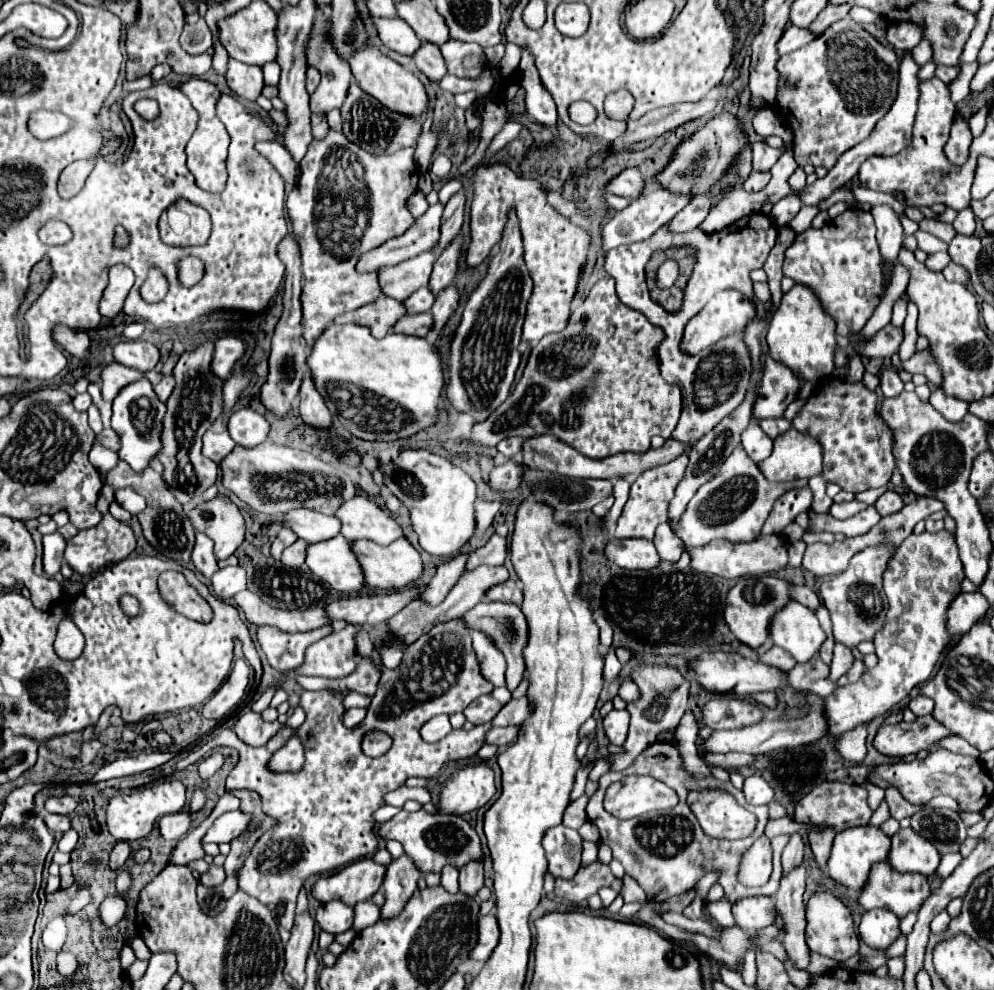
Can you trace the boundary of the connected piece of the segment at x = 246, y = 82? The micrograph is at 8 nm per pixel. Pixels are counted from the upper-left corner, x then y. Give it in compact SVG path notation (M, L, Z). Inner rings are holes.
M229 58L229 70L225 78L227 78L227 86L231 88L231 92L235 92L239 98L255 100L261 94L263 74L259 66L249 66L249 64Z

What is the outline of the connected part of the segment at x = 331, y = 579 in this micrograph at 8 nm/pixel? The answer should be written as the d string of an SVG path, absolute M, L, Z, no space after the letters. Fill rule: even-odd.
M337 534L325 542L307 546L307 566L309 570L329 582L337 592L349 594L363 588L361 566L351 552L351 544Z

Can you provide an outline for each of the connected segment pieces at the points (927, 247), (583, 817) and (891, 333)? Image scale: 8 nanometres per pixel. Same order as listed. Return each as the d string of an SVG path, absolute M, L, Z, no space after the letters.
M917 230L913 236L917 238L917 248L921 248L927 254L933 254L933 252L939 252L939 250L947 250L947 244L941 242L939 238L935 238L933 234Z
M583 794L579 800L573 800L567 810L565 810L565 816L563 816L563 824L567 828L575 828L579 830L585 822L587 822L587 814L585 814L585 806L589 802L589 796Z
M887 324L867 344L861 346L861 354L863 356L871 356L871 358L873 356L877 356L877 358L891 358L899 350L903 338L905 338L903 328Z

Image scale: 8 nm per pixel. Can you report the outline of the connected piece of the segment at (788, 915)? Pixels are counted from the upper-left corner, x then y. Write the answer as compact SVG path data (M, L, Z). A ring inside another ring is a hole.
M805 866L793 870L789 876L781 878L781 886L775 894L777 912L783 920L785 934L783 934L783 948L797 970L805 970L811 962L809 948L805 944Z

